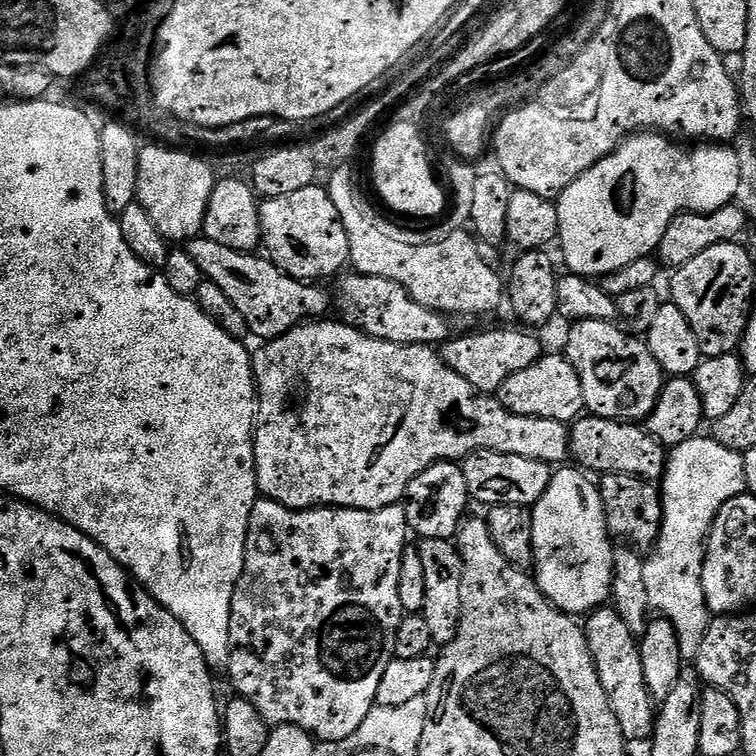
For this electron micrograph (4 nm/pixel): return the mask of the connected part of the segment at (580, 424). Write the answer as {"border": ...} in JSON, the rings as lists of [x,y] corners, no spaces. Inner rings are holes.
{"border":[[[581,415],[571,425],[572,450],[575,463],[592,474],[621,472],[627,476],[641,476],[643,480],[660,482],[668,467],[668,452],[659,440],[649,434],[647,427],[636,422]]]}

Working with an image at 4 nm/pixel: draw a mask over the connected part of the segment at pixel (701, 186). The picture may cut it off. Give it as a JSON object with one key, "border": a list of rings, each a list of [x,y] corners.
{"border":[[[652,130],[629,136],[609,156],[583,172],[560,193],[555,201],[560,227],[558,245],[564,251],[564,264],[568,267],[565,269],[571,275],[609,276],[611,272],[622,270],[622,266],[630,266],[630,262],[638,262],[638,258],[653,255],[659,249],[662,234],[666,234],[670,222],[680,213],[713,212],[735,201],[742,178],[735,147],[724,142],[700,142],[697,148],[683,148],[667,138],[672,139]]]}

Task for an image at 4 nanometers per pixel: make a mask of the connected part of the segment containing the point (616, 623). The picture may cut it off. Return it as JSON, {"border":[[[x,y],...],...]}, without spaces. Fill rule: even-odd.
{"border":[[[601,606],[591,613],[587,620],[583,625],[584,637],[588,640],[588,649],[598,670],[598,678],[602,686],[610,690],[612,709],[622,726],[625,741],[647,741],[656,729],[658,708],[648,692],[646,674],[642,672],[642,654],[638,638],[630,630],[630,626],[622,622],[615,607]]]}

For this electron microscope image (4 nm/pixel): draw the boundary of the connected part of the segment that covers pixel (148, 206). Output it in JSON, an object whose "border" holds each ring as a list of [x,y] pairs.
{"border":[[[160,142],[145,143],[138,158],[138,190],[136,199],[154,218],[154,226],[169,242],[187,242],[204,231],[206,210],[210,194],[214,194],[217,171],[192,152],[179,152],[179,147],[165,146]]]}

